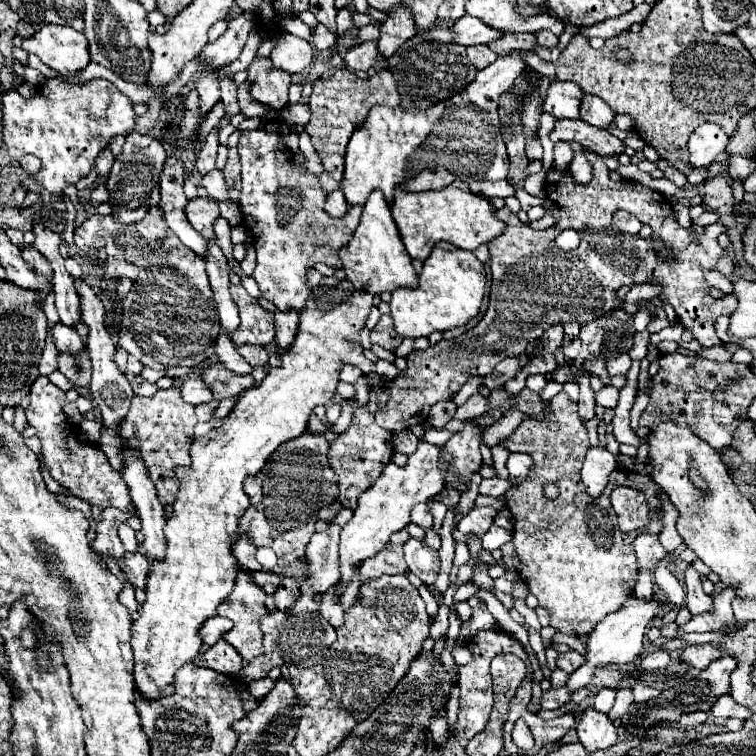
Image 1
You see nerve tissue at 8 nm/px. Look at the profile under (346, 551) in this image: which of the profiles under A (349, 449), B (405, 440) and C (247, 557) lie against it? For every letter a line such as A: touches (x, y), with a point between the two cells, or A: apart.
A: touches (371, 485)
B: touches (414, 450)
C: apart

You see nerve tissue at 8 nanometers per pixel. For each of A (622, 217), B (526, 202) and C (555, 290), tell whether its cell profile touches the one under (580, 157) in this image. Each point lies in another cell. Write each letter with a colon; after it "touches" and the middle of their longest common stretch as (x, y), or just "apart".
A: apart
B: apart
C: touches (592, 173)

